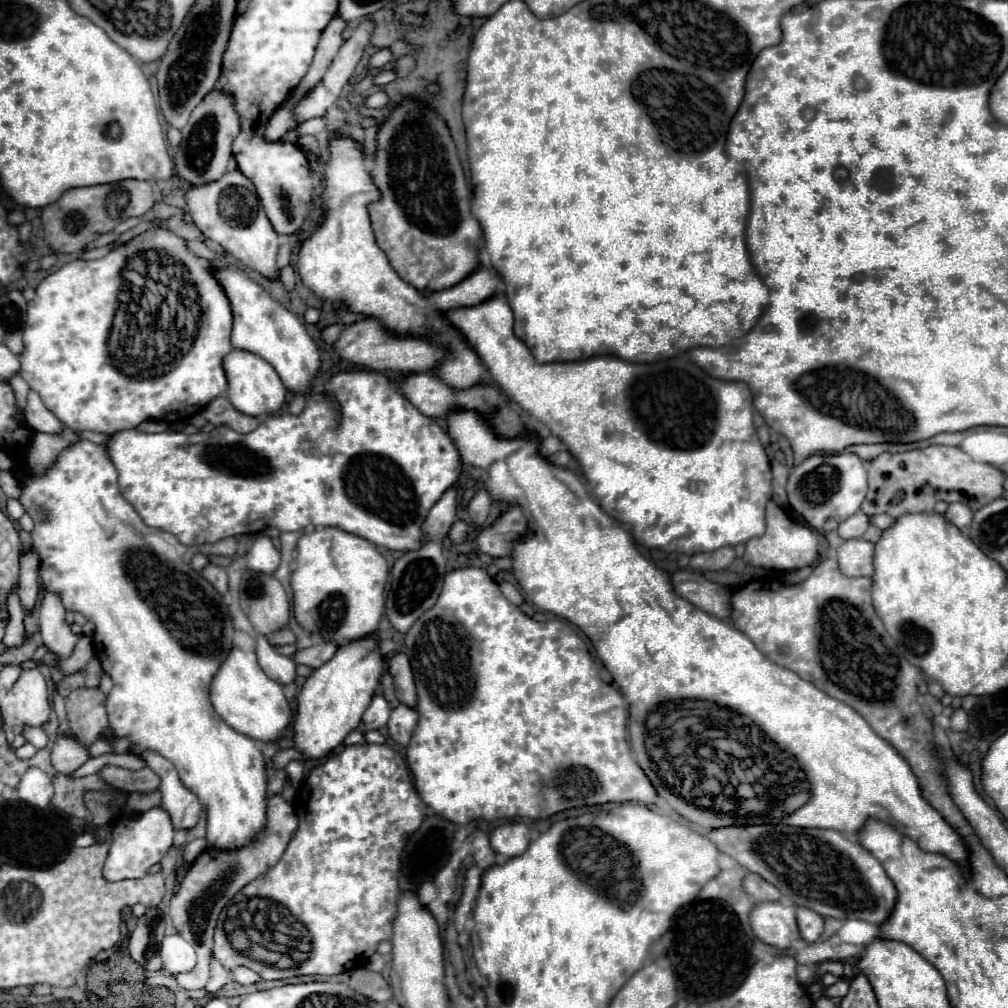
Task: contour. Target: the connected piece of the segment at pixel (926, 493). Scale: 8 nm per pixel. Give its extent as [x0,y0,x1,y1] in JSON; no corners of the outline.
[861,445,1005,519]

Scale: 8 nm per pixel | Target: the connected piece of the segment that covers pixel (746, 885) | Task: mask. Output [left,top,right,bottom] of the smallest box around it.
[743,875,781,903]

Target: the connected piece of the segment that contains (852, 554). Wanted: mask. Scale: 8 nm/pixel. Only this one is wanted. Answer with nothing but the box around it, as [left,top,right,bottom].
[837,539,875,577]

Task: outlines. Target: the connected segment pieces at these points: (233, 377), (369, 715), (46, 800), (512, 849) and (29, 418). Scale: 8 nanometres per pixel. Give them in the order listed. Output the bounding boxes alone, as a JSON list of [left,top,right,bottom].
[[223,351,287,417],[363,695,391,729],[17,767,53,809],[491,823,531,857],[25,391,63,433]]

